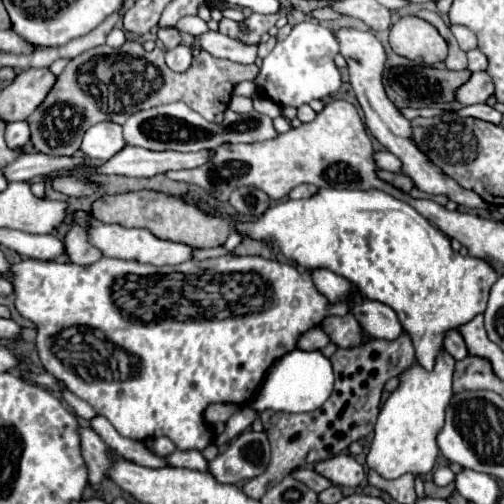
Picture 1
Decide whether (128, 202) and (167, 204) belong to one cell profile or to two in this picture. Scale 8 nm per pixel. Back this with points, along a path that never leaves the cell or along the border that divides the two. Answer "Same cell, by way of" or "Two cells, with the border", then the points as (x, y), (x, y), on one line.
Same cell, by way of (147, 201)

